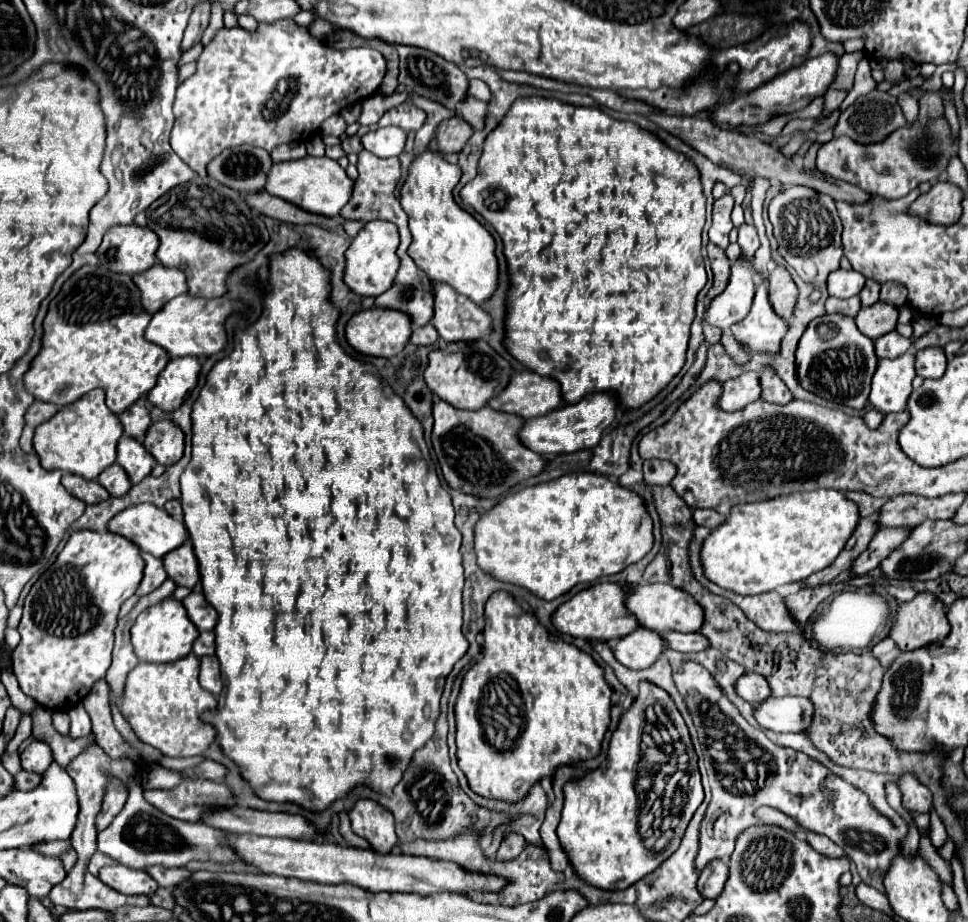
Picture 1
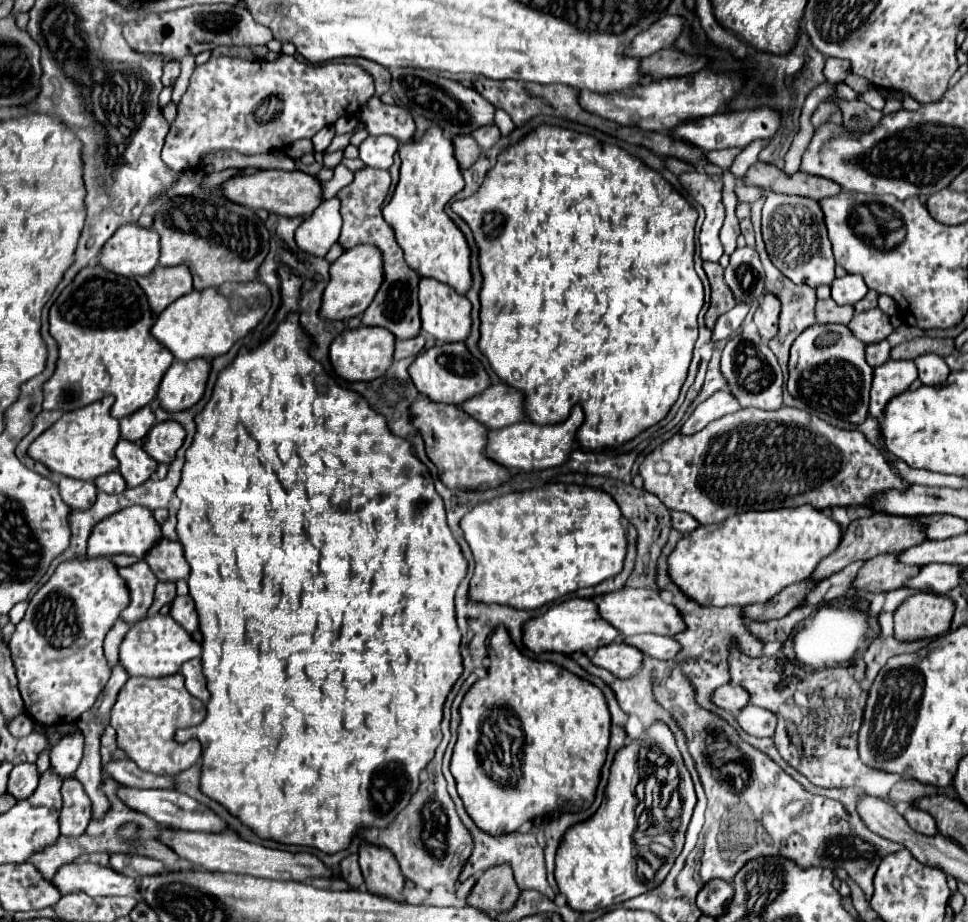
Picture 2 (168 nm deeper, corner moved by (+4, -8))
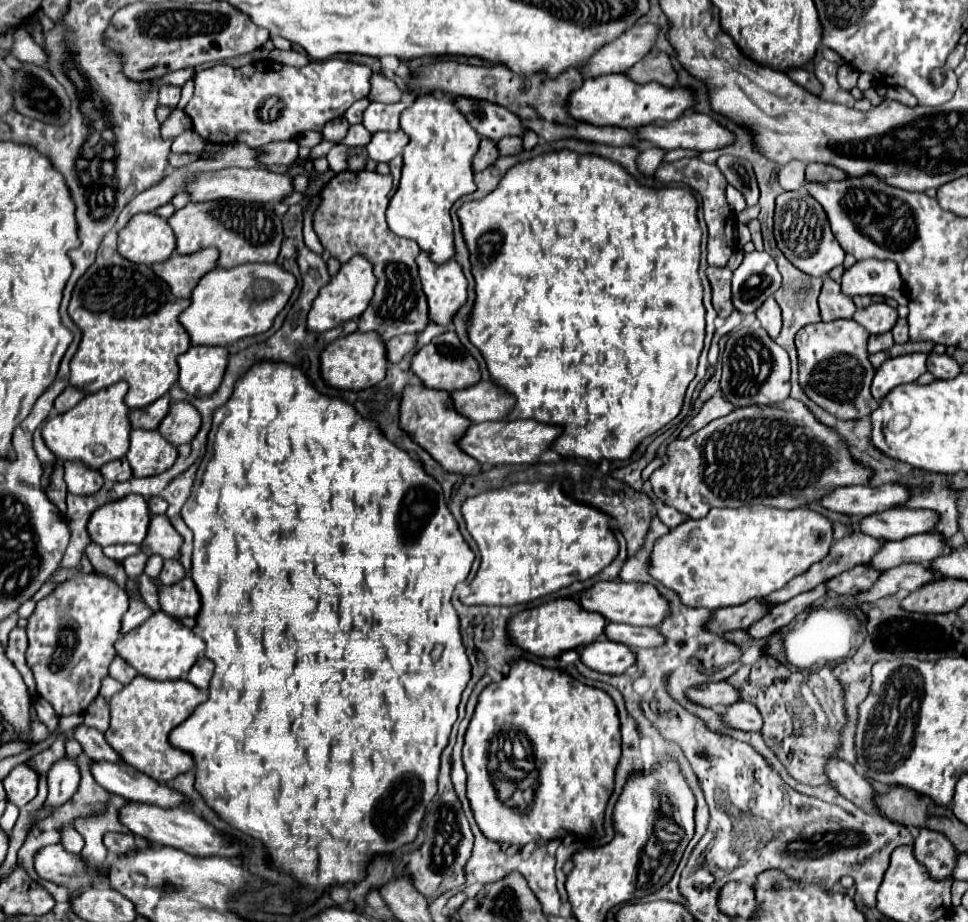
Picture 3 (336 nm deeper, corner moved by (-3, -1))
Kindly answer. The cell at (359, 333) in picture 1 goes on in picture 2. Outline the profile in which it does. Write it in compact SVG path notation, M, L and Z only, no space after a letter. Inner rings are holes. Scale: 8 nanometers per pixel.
M358 327L358 329L348 329L340 333L332 345L330 345L330 363L334 373L344 379L344 381L370 381L378 379L378 375L384 375L386 369L392 363L394 355L394 335L382 327Z

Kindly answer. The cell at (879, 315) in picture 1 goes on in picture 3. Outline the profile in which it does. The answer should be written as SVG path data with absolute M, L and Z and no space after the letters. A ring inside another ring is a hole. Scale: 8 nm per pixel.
M871 304L867 308L859 308L853 314L853 320L861 324L869 334L885 334L897 322L897 310L887 304Z

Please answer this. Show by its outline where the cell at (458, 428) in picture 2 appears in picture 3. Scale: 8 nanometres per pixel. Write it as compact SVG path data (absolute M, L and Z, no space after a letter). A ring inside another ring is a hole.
M413 384L409 388L405 388L403 400L401 400L401 428L407 430L411 434L411 438L423 446L447 472L453 474L479 474L481 472L481 464L477 464L477 460L473 460L469 454L461 452L459 448L459 438L465 436L465 430L469 428L471 420L465 418L463 414L459 414L455 410L455 406L449 404L451 402L451 394L449 392L441 392L441 390L431 390L427 386L421 384Z

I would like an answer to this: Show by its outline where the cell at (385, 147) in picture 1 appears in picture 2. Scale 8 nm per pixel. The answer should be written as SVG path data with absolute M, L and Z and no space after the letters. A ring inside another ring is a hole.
M378 135L378 137L368 137L362 141L360 149L360 159L374 169L390 169L392 157L398 149L398 139L390 139L388 135Z

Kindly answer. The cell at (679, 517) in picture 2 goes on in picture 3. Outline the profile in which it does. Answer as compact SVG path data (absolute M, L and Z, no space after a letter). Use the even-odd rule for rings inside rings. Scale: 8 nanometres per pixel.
M663 506L663 508L657 512L657 516L659 516L659 518L661 518L669 528L677 528L679 524L683 524L683 522L687 520L685 514L677 512L677 510L671 508L671 506Z

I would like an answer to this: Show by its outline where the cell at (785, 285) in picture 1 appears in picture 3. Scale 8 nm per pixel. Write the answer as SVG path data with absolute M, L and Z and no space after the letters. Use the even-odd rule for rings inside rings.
M767 298L763 302L763 306L757 310L757 320L761 322L761 326L767 330L767 334L771 338L775 338L781 330L781 308L775 302L775 298Z

